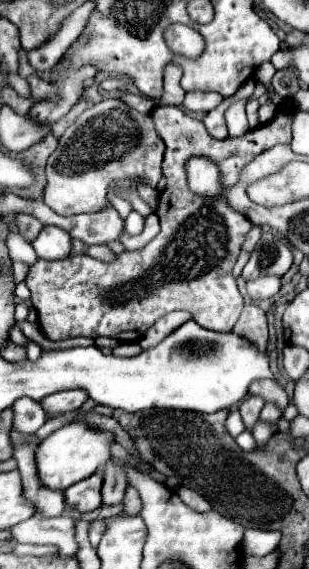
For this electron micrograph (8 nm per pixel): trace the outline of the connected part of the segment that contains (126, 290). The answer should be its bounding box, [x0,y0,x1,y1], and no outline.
[25,107,291,341]

